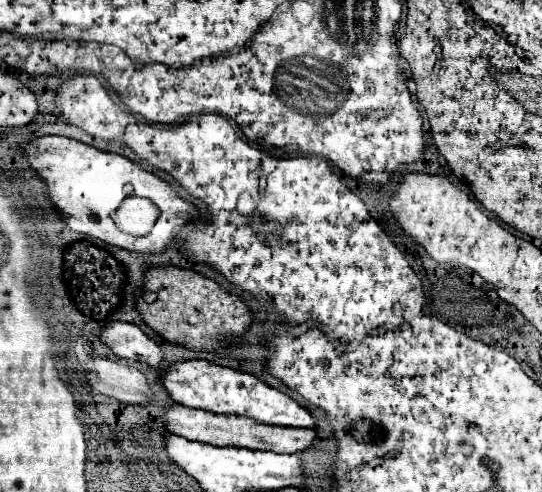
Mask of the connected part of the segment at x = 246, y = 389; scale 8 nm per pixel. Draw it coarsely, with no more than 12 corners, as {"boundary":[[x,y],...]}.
{"boundary":[[202,359],[162,385],[184,407],[310,429],[316,417],[250,373]]}

